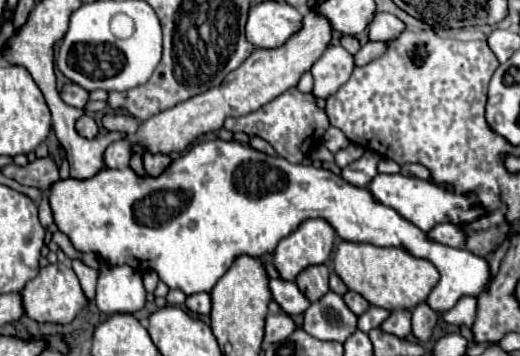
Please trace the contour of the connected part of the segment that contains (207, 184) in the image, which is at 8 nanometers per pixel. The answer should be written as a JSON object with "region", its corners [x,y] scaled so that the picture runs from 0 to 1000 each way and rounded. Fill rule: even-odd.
{"region":[[[385,396],[350,441],[331,452],[331,463],[308,497],[265,497],[250,469],[231,480],[204,480],[200,469],[181,503],[169,503],[165,514],[150,514],[150,503],[108,508],[88,548],[112,643],[135,666],[142,699],[158,711],[177,705],[208,744],[250,744],[262,761],[296,756],[327,812],[346,812],[358,829],[408,817],[412,795],[438,761],[458,716],[523,716],[535,677],[558,660],[585,615],[596,610],[627,615],[662,677],[712,683],[723,694],[765,694],[796,722],[827,733],[842,756],[846,784],[827,817],[819,851],[827,851],[827,862],[835,862],[842,879],[869,868],[885,834],[919,834],[942,789],[942,744],[931,722],[908,716],[896,699],[873,699],[831,677],[823,654],[781,621],[754,581],[723,570],[708,531],[681,525],[638,480],[581,458],[565,463],[550,447],[519,441],[512,430],[488,424],[485,413],[469,413],[458,396]]]}

